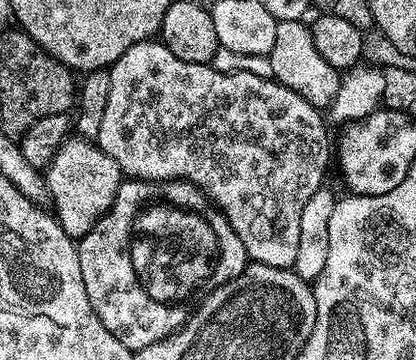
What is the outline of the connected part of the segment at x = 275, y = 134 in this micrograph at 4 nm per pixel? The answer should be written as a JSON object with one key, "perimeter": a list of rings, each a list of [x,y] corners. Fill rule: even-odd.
{"perimeter":[[[153,39],[134,43],[123,55],[108,69],[110,75],[110,93],[106,99],[106,107],[102,111],[102,127],[98,131],[96,141],[100,150],[118,163],[121,174],[125,178],[138,181],[188,181],[196,186],[230,223],[246,247],[249,258],[253,262],[278,267],[279,269],[292,269],[296,263],[298,251],[298,231],[302,219],[302,207],[306,207],[306,199],[314,195],[316,189],[325,184],[324,172],[328,169],[328,156],[333,156],[334,145],[328,142],[328,129],[324,126],[325,114],[315,109],[306,99],[290,87],[281,85],[271,76],[254,73],[224,73],[215,64],[199,65],[198,63],[186,63],[186,59],[178,59],[174,51],[170,51],[159,40]]]}

